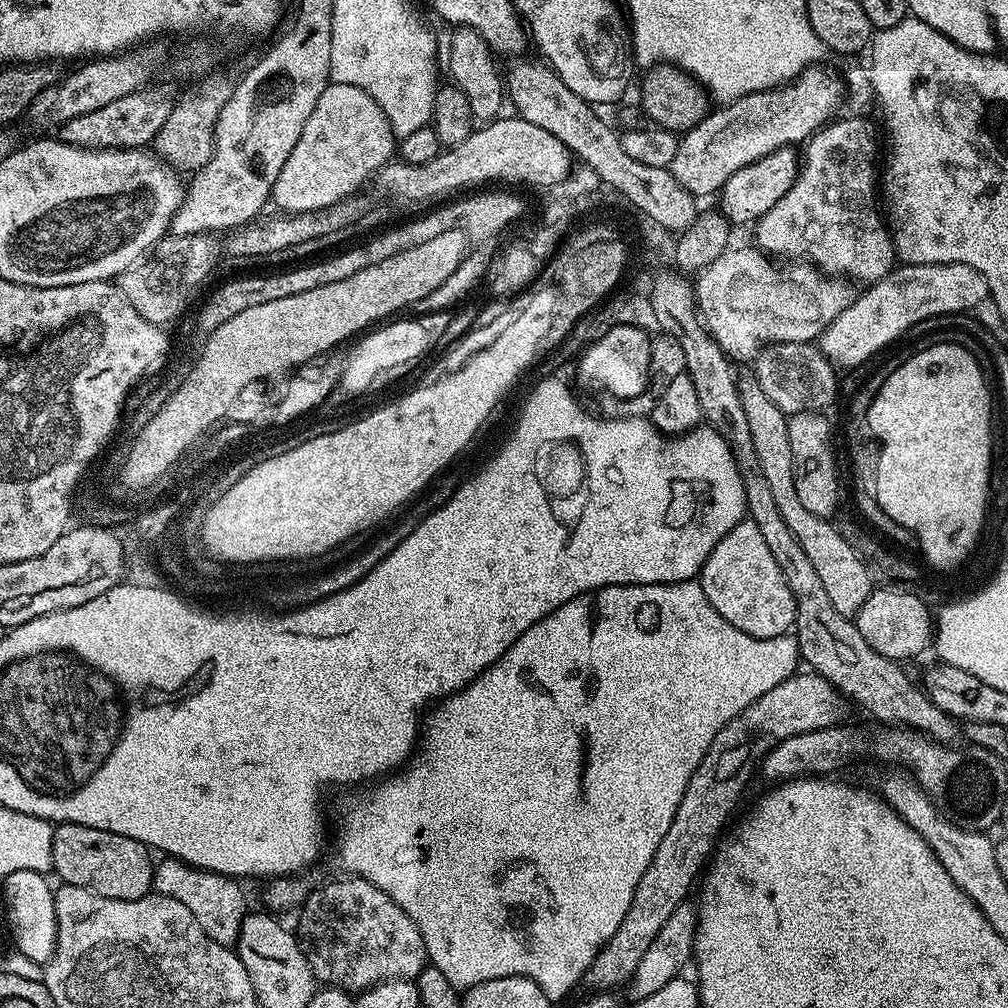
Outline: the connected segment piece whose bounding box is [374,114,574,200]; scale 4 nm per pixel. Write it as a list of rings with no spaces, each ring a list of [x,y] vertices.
[[[515,114],[497,118],[487,126],[477,127],[456,148],[441,151],[425,164],[405,164],[389,162],[374,176],[384,192],[389,192],[396,200],[432,200],[471,184],[484,186],[487,180],[505,180],[505,185],[533,184],[547,190],[552,185],[562,183],[574,168],[574,157],[567,146],[554,134],[546,134],[542,126],[526,122]]]

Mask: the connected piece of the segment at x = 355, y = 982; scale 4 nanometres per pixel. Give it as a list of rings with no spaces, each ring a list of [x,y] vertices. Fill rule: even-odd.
[[[344,874],[341,877],[341,880],[332,880],[313,892],[311,889],[299,909],[298,939],[317,981],[321,985],[342,988],[349,994],[355,994],[387,980],[415,980],[429,963],[428,951],[422,942],[422,934],[418,934],[418,926],[414,926],[402,906],[378,890],[378,886],[366,882],[361,876]]]

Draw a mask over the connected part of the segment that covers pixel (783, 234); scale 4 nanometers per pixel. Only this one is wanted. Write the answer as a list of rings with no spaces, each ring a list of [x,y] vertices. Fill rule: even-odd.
[[[852,115],[856,116],[848,116],[845,120],[833,119],[808,137],[802,148],[802,159],[795,182],[786,190],[786,194],[782,194],[782,198],[778,198],[778,202],[774,202],[774,206],[770,206],[763,218],[755,221],[754,244],[769,257],[792,256],[788,258],[796,262],[807,262],[833,278],[875,282],[897,267],[898,257],[896,247],[892,245],[889,225],[878,203],[876,128],[870,121],[860,117],[863,115]]]

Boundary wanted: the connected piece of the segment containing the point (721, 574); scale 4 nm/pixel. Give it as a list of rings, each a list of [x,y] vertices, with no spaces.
[[[740,520],[710,552],[698,583],[718,614],[743,633],[756,638],[787,635],[796,623],[796,603],[758,524]]]

